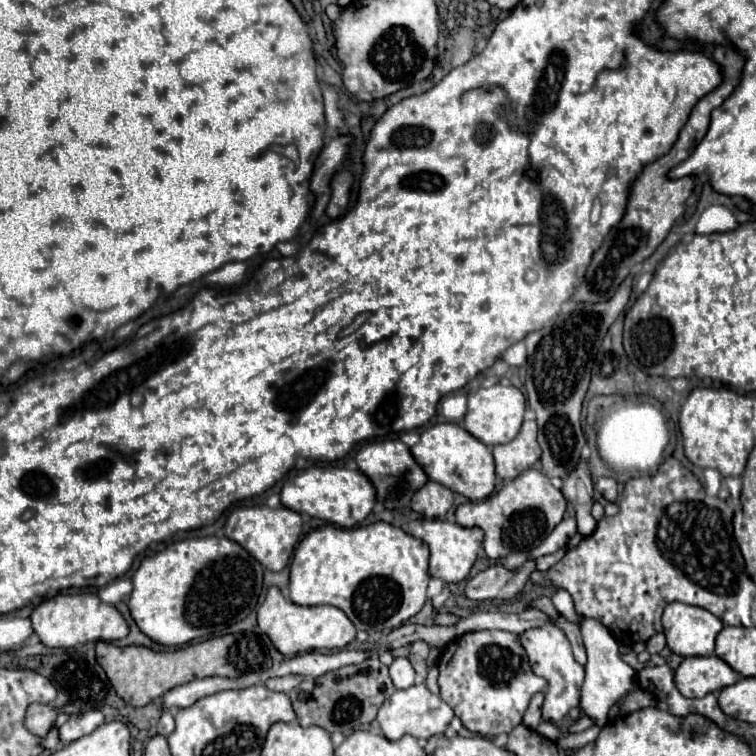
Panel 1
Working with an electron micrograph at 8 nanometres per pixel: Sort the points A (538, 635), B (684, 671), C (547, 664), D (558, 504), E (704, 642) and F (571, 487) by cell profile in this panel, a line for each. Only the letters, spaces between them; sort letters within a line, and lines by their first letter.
A C
B
D
E
F

